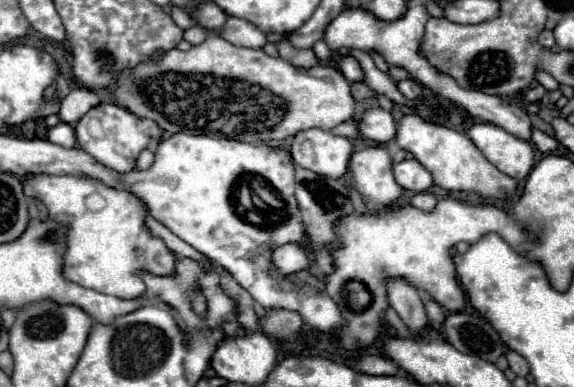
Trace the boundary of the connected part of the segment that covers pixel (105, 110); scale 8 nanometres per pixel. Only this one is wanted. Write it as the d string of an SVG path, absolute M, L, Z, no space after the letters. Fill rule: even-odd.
M103 102L91 108L75 126L79 146L89 152L99 164L105 164L107 168L113 168L117 172L131 172L135 168L139 152L145 148L155 148L159 144L161 134L163 130L153 120L137 118L129 110L111 102Z

